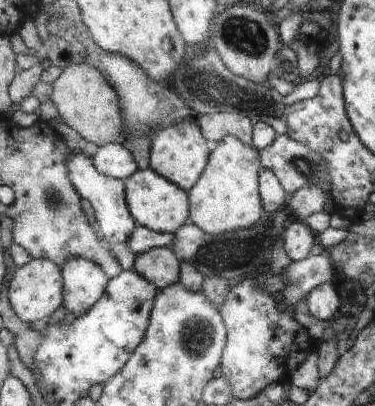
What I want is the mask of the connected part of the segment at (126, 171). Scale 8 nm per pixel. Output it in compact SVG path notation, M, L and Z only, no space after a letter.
M121 144L101 145L94 159L103 175L109 175L123 182L138 170L135 158Z

